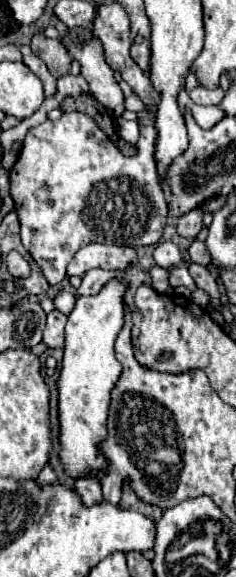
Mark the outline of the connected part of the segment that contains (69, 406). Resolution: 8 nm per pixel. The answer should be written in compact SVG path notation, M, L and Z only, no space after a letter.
M119 277L111 279L97 295L77 297L77 305L65 327L65 357L59 387L59 421L61 421L61 463L71 477L93 471L103 475L105 459L99 455L97 443L105 439L105 419L109 411L109 391L121 375L121 363L115 359L115 339L123 329L125 309L123 297L127 283Z

